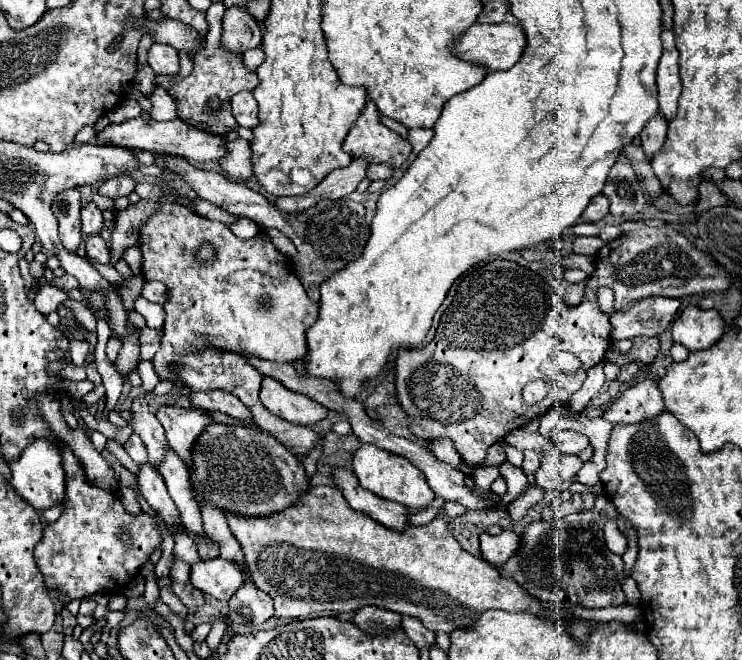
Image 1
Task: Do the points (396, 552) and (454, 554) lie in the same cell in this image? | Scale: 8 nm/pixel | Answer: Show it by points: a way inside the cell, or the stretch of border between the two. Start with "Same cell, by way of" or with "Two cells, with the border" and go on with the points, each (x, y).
Same cell, by way of (402, 567)

